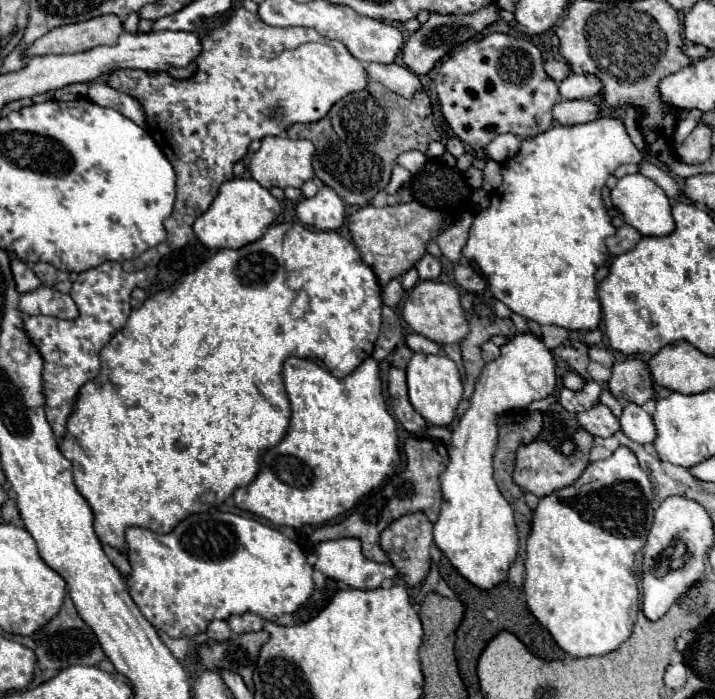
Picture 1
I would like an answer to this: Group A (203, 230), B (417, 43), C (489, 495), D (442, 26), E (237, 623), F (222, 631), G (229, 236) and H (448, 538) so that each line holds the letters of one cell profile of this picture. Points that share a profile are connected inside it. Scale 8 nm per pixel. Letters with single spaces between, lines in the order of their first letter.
A G
B D
C H
E
F

